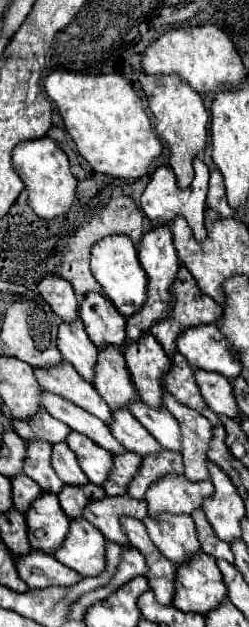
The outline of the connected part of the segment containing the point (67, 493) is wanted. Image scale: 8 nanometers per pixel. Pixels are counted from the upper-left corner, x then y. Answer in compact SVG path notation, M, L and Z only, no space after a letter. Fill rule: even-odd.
M84 484L84 486L64 486L58 500L60 500L60 506L64 510L64 514L74 520L74 518L82 518L82 512L84 512L84 506L88 502L94 502L94 500L102 500L106 496L104 488L102 486L96 486L96 484Z

